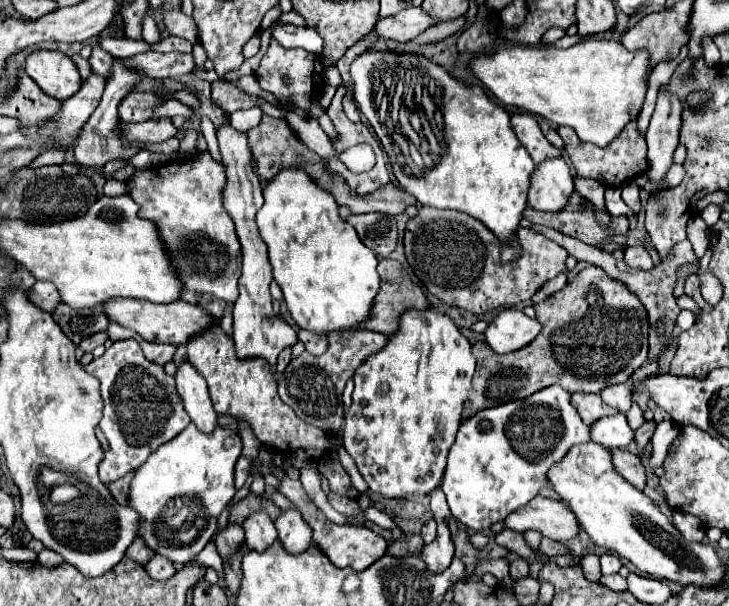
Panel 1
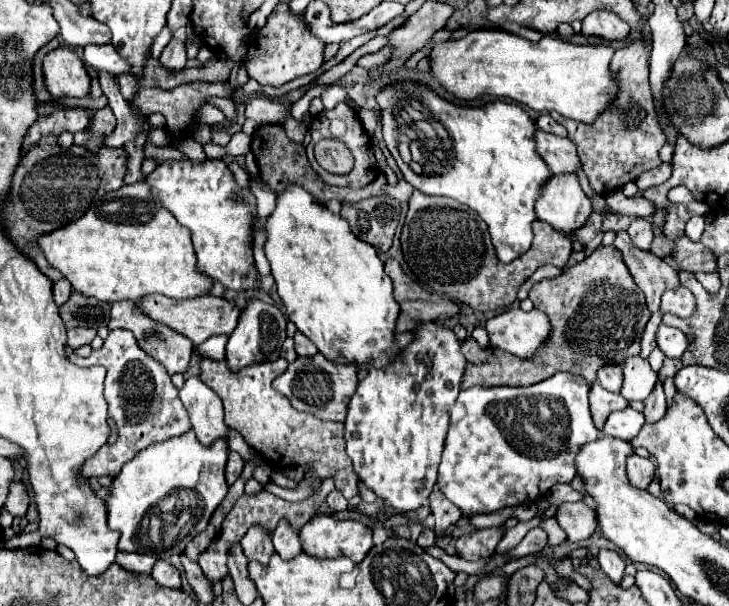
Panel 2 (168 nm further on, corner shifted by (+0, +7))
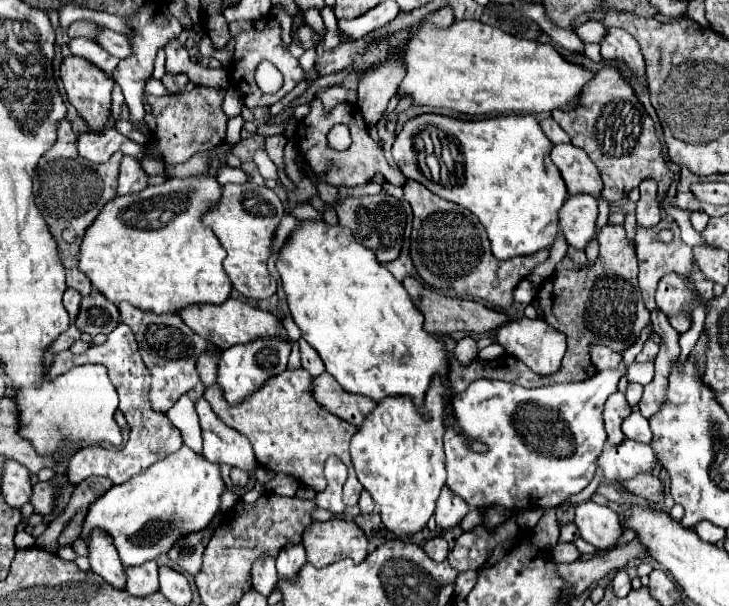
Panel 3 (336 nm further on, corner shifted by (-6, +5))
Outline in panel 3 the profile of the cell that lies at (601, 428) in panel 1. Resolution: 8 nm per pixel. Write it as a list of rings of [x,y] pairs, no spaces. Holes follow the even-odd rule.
[[[639,410],[631,412],[631,414],[623,420],[623,434],[625,434],[625,438],[629,438],[629,440],[649,444],[649,442],[651,442],[649,420],[647,420]]]

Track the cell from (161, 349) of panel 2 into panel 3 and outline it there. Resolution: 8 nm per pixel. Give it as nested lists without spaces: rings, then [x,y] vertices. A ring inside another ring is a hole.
[[[129,302],[119,304],[119,314],[121,322],[125,322],[133,330],[139,342],[141,358],[153,376],[149,392],[151,406],[159,412],[167,412],[179,400],[179,396],[187,394],[199,382],[195,360],[203,350],[211,348],[211,342],[191,332],[177,314],[147,314],[145,310],[131,306]]]

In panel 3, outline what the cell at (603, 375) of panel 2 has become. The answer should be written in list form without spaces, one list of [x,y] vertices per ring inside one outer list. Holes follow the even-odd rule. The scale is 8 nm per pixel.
[[[593,346],[591,348],[591,360],[597,366],[597,370],[611,370],[611,368],[619,366],[621,354],[611,352],[605,346]]]

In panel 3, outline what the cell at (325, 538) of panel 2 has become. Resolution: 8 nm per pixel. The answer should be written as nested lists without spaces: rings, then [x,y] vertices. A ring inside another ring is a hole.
[[[333,518],[327,522],[313,522],[303,532],[303,546],[307,550],[307,562],[315,568],[351,558],[355,564],[367,558],[367,536],[355,524],[343,518]]]

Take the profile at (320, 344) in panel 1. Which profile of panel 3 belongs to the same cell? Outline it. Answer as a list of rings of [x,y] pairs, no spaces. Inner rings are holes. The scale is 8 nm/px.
[[[299,338],[299,346],[301,346],[301,364],[303,364],[303,368],[311,376],[319,376],[323,372],[323,360],[319,358],[317,350],[307,346],[307,342],[303,342],[303,338]]]

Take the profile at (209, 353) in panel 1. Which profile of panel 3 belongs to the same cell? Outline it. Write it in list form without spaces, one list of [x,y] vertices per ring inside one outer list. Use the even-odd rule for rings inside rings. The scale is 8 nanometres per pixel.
[[[303,368],[299,370],[285,370],[275,378],[269,378],[259,390],[247,396],[243,402],[231,406],[223,398],[223,390],[217,384],[205,390],[205,400],[211,404],[213,412],[231,428],[245,434],[253,446],[257,462],[271,470],[297,476],[305,486],[313,488],[315,492],[325,490],[327,480],[323,476],[323,464],[329,456],[339,456],[345,466],[349,468],[349,478],[345,482],[343,502],[345,506],[355,506],[359,502],[361,486],[355,478],[355,470],[349,458],[349,440],[357,432],[353,424],[329,414],[323,410],[311,396],[311,374]]]

